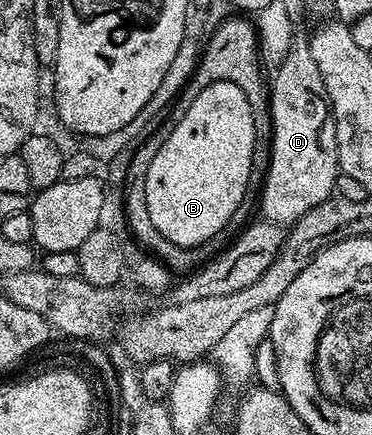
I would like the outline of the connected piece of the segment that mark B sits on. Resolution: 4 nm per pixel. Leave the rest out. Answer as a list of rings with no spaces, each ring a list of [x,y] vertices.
[[[217,82],[209,84],[189,104],[189,108],[175,122],[165,144],[157,148],[153,164],[149,164],[143,175],[143,199],[153,220],[153,228],[178,246],[199,246],[205,240],[224,233],[227,221],[239,210],[243,197],[247,194],[247,185],[253,182],[251,165],[253,164],[254,118],[249,100],[237,84]]]

